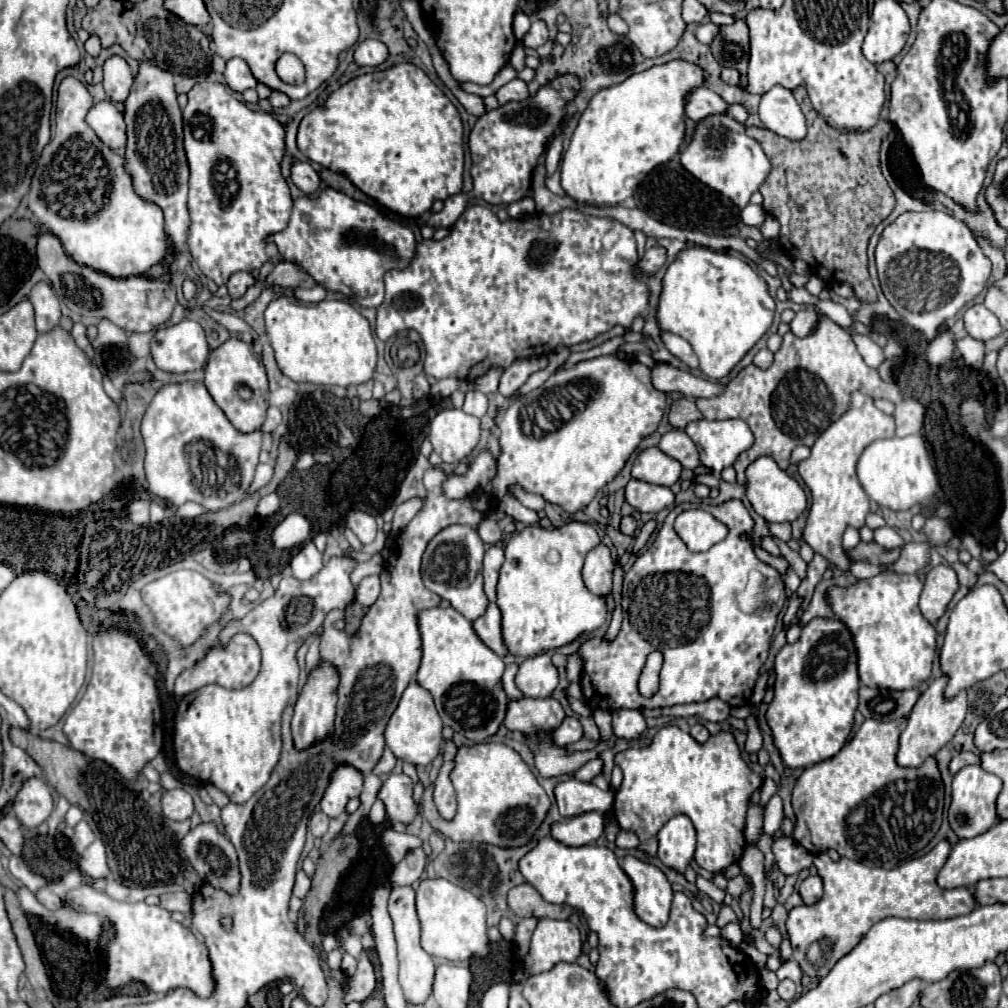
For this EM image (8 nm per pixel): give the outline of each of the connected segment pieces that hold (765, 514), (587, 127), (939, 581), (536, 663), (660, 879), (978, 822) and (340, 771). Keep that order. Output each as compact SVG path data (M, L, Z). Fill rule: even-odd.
M759 457L759 461L751 463L747 469L747 497L753 509L767 521L767 523L793 523L807 507L807 495L803 487L791 479L771 457Z
M673 59L663 65L653 65L647 71L627 77L623 83L597 91L583 111L571 145L561 161L561 185L569 197L591 205L619 205L631 197L637 185L657 165L671 161L685 139L685 95L705 83L705 71L683 59Z
M949 565L933 567L927 573L925 587L923 587L923 593L921 593L921 601L919 601L921 615L929 623L937 623L937 619L945 613L949 601L953 599L957 587L959 587L957 575Z
M541 653L525 659L519 665L515 683L525 697L549 697L559 685L559 673L551 663L551 655Z
M633 855L623 859L623 871L635 887L635 913L639 919L653 927L663 927L669 919L673 889L665 873Z
M967 765L953 777L953 801L949 807L949 825L959 839L977 837L999 821L995 801L997 795L1001 793L1001 785L1003 781L997 775L983 771L981 765Z
M339 763L331 771L329 785L321 797L321 803L319 803L321 811L329 817L341 815L345 811L345 805L349 803L349 799L361 795L363 779L365 779L365 775L359 769L355 769L353 765L347 765L347 763Z

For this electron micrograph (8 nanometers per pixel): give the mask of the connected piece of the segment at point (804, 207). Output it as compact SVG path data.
M797 87L793 95L799 99L803 115L807 119L807 137L801 141L789 141L763 127L747 127L745 133L753 137L771 161L771 173L761 185L763 209L773 215L781 225L781 245L791 259L801 259L809 265L813 275L821 275L825 281L841 281L853 287L859 301L877 301L869 269L867 269L867 243L875 227L889 217L895 207L895 197L879 167L881 141L891 133L887 105L881 111L881 119L867 131L839 131L813 109L807 91Z

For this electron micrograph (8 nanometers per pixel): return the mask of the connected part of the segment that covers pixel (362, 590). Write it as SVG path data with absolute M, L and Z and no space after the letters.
M369 575L361 581L359 589L357 589L357 597L355 601L361 603L361 605L373 605L379 597L379 577L377 575Z

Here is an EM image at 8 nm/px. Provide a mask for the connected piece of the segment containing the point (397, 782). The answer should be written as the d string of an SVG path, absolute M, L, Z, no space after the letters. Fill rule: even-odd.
M389 775L379 791L379 799L385 803L387 817L409 825L417 813L419 805L413 799L413 781L407 775Z

